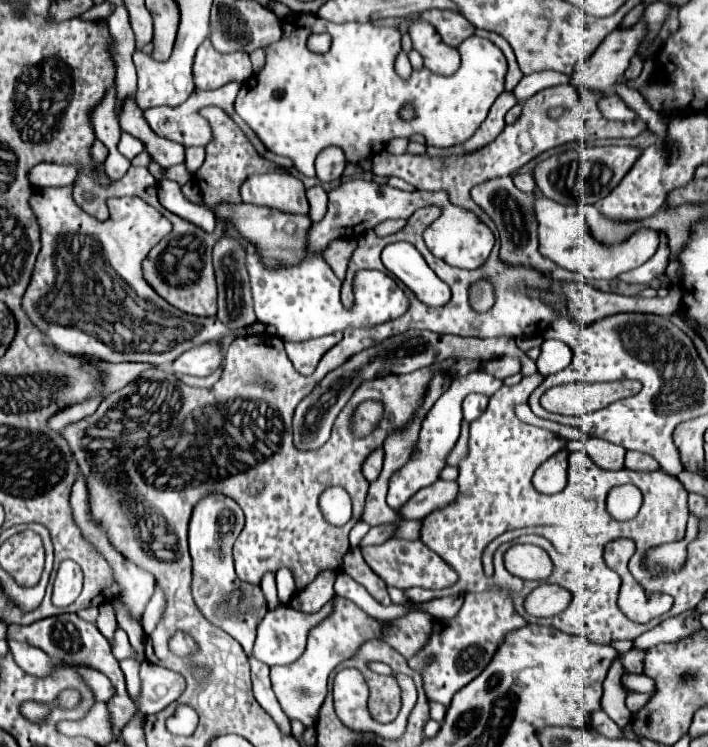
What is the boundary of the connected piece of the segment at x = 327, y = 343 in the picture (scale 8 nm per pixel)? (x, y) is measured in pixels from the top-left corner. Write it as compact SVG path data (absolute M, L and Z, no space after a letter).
M331 333L331 335L323 335L317 339L307 339L301 343L285 343L285 351L287 357L291 359L293 367L301 373L301 375L311 375L319 363L319 359L335 345L339 343L343 337L343 333Z

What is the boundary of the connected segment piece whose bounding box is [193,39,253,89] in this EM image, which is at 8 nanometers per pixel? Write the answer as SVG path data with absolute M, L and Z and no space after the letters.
M209 39L203 41L195 57L197 59L193 65L193 77L195 77L197 89L221 87L221 85L211 85L211 81L205 77L241 77L241 81L247 81L247 77L253 75L253 67L245 51L217 53L209 45Z

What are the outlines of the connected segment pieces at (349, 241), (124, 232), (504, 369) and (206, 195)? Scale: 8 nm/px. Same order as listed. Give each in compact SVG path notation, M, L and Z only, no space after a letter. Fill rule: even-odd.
M353 237L341 238L333 241L330 245L323 251L323 259L331 265L333 273L343 281L345 277L345 271L347 271L347 263L353 255L357 247L357 241Z
M73 185L67 187L37 187L31 195L31 209L41 229L41 251L33 269L31 283L23 295L23 311L33 325L63 353L91 355L103 361L145 361L153 365L171 365L183 351L203 345L205 341L217 341L229 333L229 329L217 317L195 317L187 315L165 299L161 299L147 279L143 277L141 263L147 253L171 231L171 223L151 205L139 197L125 197L125 203L111 205L111 219L101 223L85 213L73 201ZM151 321L159 323L161 329L151 329ZM135 335L135 349L115 349L115 341L125 341Z
M503 357L503 359L493 359L493 361L487 361L487 363L481 363L483 369L487 369L489 373L493 373L493 377L499 377L499 379L505 379L509 375L515 375L519 373L519 363L511 357Z
M205 109L205 119L209 121L209 125L213 129L213 139L207 143L205 163L195 173L195 185L199 185L199 191L203 193L203 203L211 211L215 211L215 205L219 201L241 203L239 187L243 185L243 181L249 175L257 175L257 173L271 171L271 161L263 159L255 151L255 147L245 137L245 133L237 127L237 123L227 113L223 113L223 109Z

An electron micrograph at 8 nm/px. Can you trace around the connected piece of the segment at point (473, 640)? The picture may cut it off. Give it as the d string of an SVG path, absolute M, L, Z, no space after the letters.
M467 593L457 617L435 621L431 641L423 651L409 659L409 667L421 673L427 699L443 703L447 707L451 703L451 697L487 667L509 629L513 631L523 625L527 625L525 619L515 613L509 597L505 597L503 593Z

